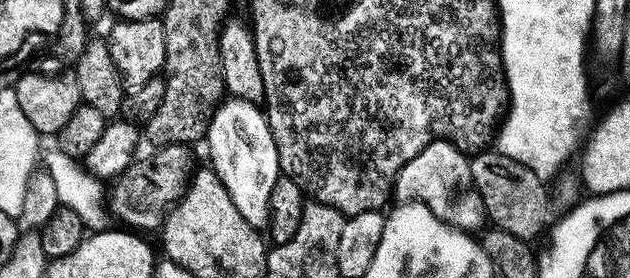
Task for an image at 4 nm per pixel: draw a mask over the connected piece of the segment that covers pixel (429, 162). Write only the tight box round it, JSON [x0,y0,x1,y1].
[392,141,488,231]

